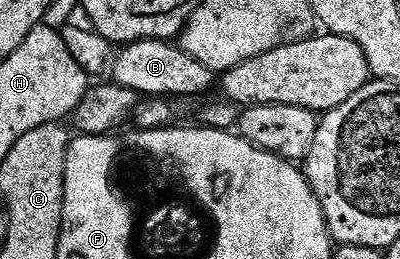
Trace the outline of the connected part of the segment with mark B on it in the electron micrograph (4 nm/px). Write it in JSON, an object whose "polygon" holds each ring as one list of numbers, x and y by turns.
{"polygon":[[139,39,136,43,123,44,117,51,120,52,117,55,115,52,110,63,111,82,135,91,137,96,190,99,194,95,204,95,214,87,214,72,206,65,194,61,194,57,190,57,190,53,183,51,175,42]]}

